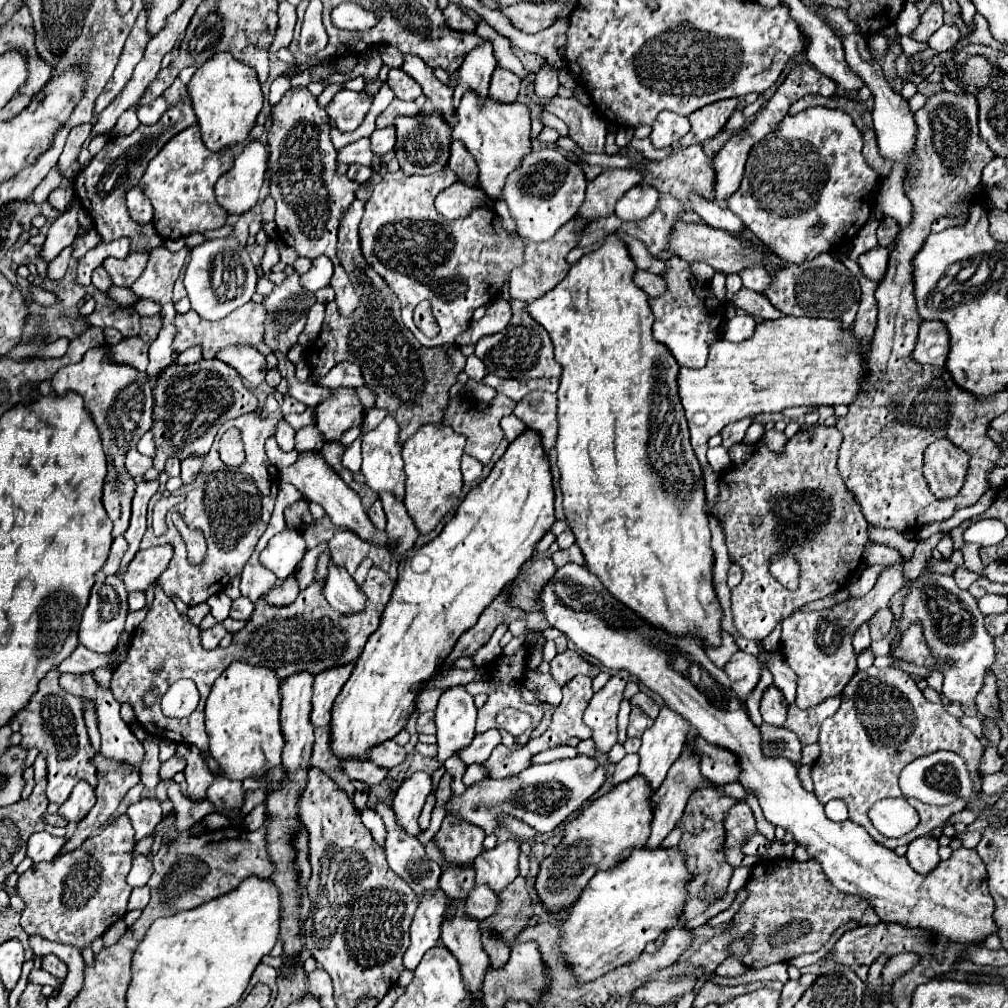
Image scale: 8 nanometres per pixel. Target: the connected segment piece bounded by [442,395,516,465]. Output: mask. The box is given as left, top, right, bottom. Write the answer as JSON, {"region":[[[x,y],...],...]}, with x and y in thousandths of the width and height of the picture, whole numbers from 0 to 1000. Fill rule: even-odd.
{"region":[[[492,392],[486,400],[468,400],[468,402],[464,402],[462,408],[458,408],[458,394],[446,394],[444,404],[440,408],[440,414],[438,414],[438,420],[446,422],[452,430],[458,430],[462,434],[460,449],[482,461],[500,434],[498,424],[496,424],[496,416],[500,412],[506,412],[510,408],[510,404],[512,404],[512,400],[508,396],[504,396],[502,392]]]}

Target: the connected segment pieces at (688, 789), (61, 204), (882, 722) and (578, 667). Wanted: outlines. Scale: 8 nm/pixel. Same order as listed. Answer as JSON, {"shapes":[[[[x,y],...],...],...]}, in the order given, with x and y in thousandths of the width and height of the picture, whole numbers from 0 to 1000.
{"shapes":[[[[681,741],[679,745],[677,745],[677,749],[673,751],[673,755],[665,761],[665,767],[661,769],[661,775],[655,779],[655,783],[653,783],[653,787],[649,787],[649,791],[647,791],[647,816],[645,816],[645,820],[647,820],[647,826],[645,826],[645,832],[643,832],[643,842],[653,842],[655,840],[655,836],[663,830],[663,826],[671,820],[671,816],[673,816],[673,813],[677,811],[677,807],[679,807],[679,801],[681,801],[681,793],[683,793],[683,789],[690,783],[690,781],[710,781],[708,777],[704,777],[704,775],[700,775],[694,767],[692,767],[692,751],[688,751],[688,747],[685,747],[685,741]]],[[[60,186],[60,188],[52,189],[48,201],[52,201],[54,207],[58,207],[58,209],[62,211],[62,209],[67,205],[67,201],[71,199],[71,195],[73,195],[73,189],[71,189],[71,188],[63,188],[63,186]]],[[[863,662],[859,666],[849,666],[849,670],[835,686],[835,699],[829,709],[815,715],[812,739],[813,751],[808,757],[810,761],[806,761],[810,793],[815,799],[819,799],[823,793],[835,793],[841,799],[841,813],[855,818],[863,826],[863,830],[869,836],[879,838],[879,842],[901,838],[903,834],[937,818],[940,811],[952,807],[958,801],[958,795],[946,795],[944,799],[929,801],[917,799],[911,793],[901,793],[901,797],[913,809],[911,824],[903,824],[901,828],[891,832],[873,828],[861,813],[861,803],[873,793],[895,791],[895,785],[891,781],[891,767],[907,753],[933,743],[946,745],[958,755],[966,783],[974,785],[972,755],[976,749],[976,741],[972,739],[972,735],[948,711],[938,707],[935,699],[923,697],[911,684],[909,676],[893,664]]],[[[562,644],[560,648],[554,648],[552,652],[550,652],[550,656],[546,658],[546,662],[548,662],[548,672],[558,680],[558,678],[562,678],[563,674],[567,674],[567,672],[571,672],[571,670],[581,670],[581,672],[585,672],[585,674],[589,674],[593,668],[595,668],[595,664],[591,662],[591,660],[587,660],[587,658],[583,658],[581,654],[577,654],[571,646],[567,646],[567,644]]]]}

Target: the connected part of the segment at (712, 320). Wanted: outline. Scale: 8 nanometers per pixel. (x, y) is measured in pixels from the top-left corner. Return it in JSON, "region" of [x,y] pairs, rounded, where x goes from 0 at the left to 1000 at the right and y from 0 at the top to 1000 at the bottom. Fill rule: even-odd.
{"region":[[[673,255],[661,259],[661,271],[657,271],[657,275],[661,279],[661,289],[655,295],[643,295],[649,311],[649,336],[663,344],[673,362],[692,366],[700,362],[702,344],[714,336],[718,302],[709,295],[703,281],[690,278],[685,263]]]}

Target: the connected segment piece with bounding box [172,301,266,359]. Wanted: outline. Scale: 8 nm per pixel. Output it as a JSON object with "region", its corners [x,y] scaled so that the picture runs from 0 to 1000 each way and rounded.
{"region":[[[246,299],[244,303],[230,309],[226,314],[222,314],[218,318],[202,318],[192,309],[187,309],[183,313],[175,313],[175,316],[173,316],[175,332],[173,332],[171,348],[173,348],[173,352],[177,352],[188,344],[198,342],[200,354],[212,356],[212,350],[224,342],[250,342],[252,344],[262,334],[262,316],[264,316],[264,307],[260,307],[260,303],[256,303],[252,299]]]}

